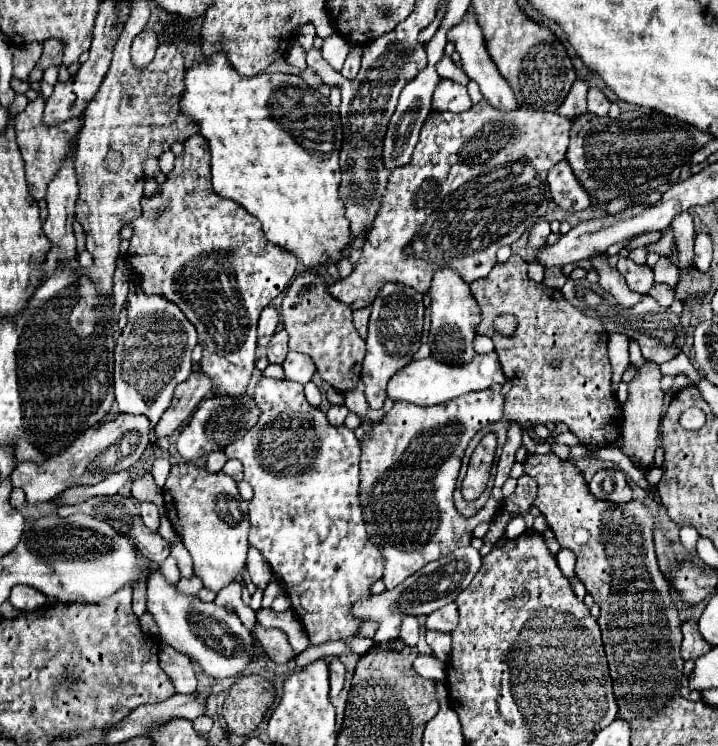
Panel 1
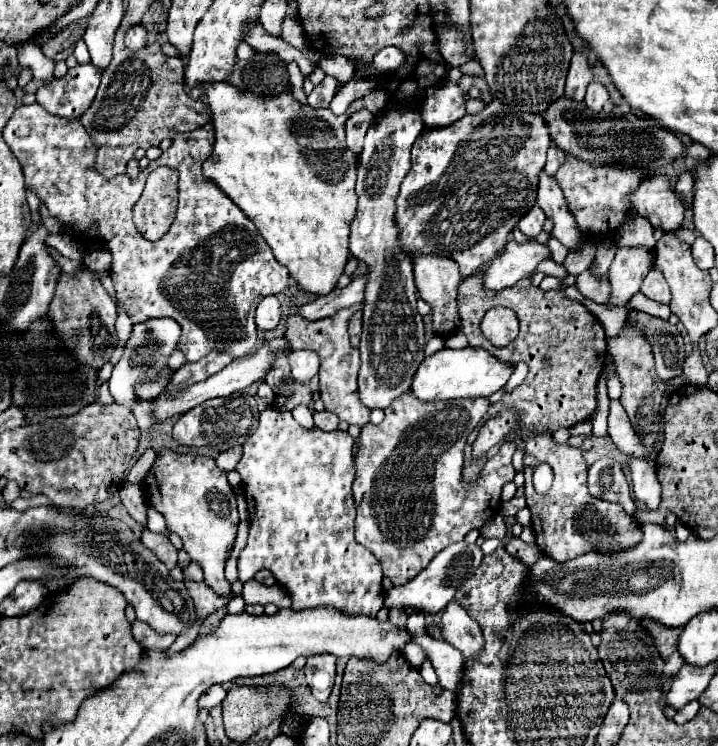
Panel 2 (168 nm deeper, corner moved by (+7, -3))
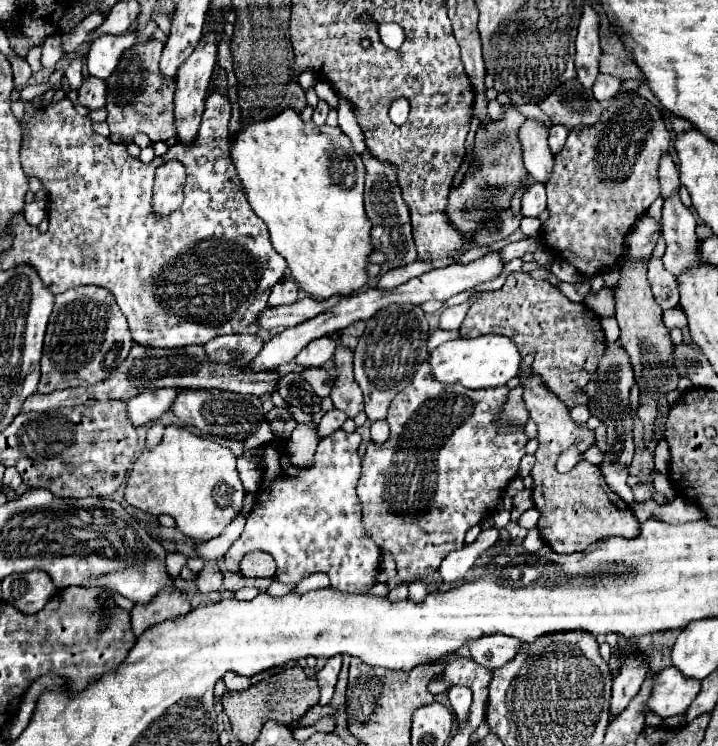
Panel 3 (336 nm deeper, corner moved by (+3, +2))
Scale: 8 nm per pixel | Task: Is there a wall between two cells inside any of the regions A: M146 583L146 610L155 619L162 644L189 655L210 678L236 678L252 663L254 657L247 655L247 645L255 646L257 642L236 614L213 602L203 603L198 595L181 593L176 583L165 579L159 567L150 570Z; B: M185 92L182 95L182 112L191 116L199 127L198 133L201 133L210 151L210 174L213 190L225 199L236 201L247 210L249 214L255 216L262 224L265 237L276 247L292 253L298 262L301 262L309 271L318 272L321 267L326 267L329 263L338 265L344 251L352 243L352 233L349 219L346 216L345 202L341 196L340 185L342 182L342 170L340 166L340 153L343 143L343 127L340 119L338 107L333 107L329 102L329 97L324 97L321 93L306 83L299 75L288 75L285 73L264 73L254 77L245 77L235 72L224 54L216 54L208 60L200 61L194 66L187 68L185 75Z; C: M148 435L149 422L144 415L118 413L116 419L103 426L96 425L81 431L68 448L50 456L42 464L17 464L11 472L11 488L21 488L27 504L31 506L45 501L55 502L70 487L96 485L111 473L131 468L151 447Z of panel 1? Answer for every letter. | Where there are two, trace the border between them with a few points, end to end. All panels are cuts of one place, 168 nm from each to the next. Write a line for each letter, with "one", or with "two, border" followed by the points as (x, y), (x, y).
A: one
B: one
C: one

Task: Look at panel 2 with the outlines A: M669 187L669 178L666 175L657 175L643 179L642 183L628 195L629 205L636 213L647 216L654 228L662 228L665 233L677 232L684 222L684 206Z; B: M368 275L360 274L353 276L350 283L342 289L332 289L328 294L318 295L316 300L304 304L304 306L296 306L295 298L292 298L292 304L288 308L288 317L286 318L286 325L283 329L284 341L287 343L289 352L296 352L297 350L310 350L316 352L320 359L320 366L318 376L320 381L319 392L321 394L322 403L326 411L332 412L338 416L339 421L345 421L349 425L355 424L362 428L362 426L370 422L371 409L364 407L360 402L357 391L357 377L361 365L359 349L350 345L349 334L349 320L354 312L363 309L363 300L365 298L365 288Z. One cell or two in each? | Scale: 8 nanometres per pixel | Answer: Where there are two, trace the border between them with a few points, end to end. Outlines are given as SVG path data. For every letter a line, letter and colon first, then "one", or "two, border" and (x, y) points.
A: one
B: two, border (362, 303), (341, 308), (332, 315), (312, 320), (305, 319), (299, 313), (301, 307)

